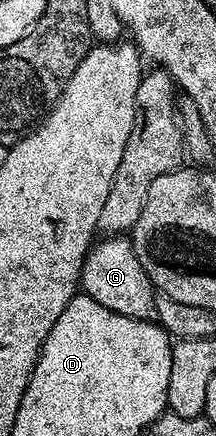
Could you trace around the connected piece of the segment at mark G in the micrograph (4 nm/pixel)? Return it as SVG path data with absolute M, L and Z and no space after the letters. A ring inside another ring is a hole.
M108 235L100 240L97 240L84 256L84 266L80 272L80 289L83 296L94 299L94 303L102 303L102 307L110 307L110 311L118 315L126 315L139 321L149 320L156 311L157 290L146 275L142 263L138 263L138 255L134 255L131 240L124 235Z

